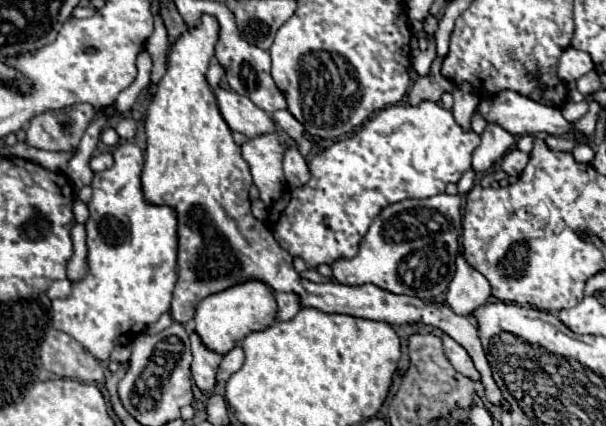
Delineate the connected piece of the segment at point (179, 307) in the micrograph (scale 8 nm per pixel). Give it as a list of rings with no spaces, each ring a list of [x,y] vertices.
[[[202,16],[200,28],[188,30],[178,38],[168,54],[168,70],[158,82],[158,92],[148,106],[144,120],[144,198],[154,206],[170,206],[178,218],[178,280],[170,308],[172,320],[178,324],[190,322],[196,306],[206,296],[224,292],[250,280],[260,280],[274,292],[292,292],[300,298],[300,306],[310,306],[330,314],[350,314],[388,324],[412,324],[420,320],[440,328],[466,348],[480,374],[486,400],[506,410],[506,400],[492,378],[478,338],[478,328],[472,318],[458,316],[444,304],[392,294],[374,284],[316,284],[300,278],[300,274],[292,268],[292,256],[276,244],[268,226],[264,226],[264,222],[254,218],[250,212],[250,168],[240,156],[240,146],[232,140],[232,132],[224,122],[216,98],[204,78],[214,54],[216,38],[218,22],[212,16]]]

